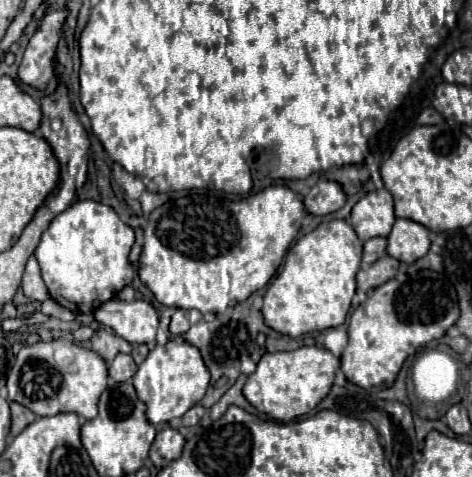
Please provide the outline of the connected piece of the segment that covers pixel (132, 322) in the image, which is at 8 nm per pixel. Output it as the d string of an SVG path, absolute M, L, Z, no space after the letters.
M107 301L95 311L95 319L131 345L153 343L159 327L159 317L147 301Z

